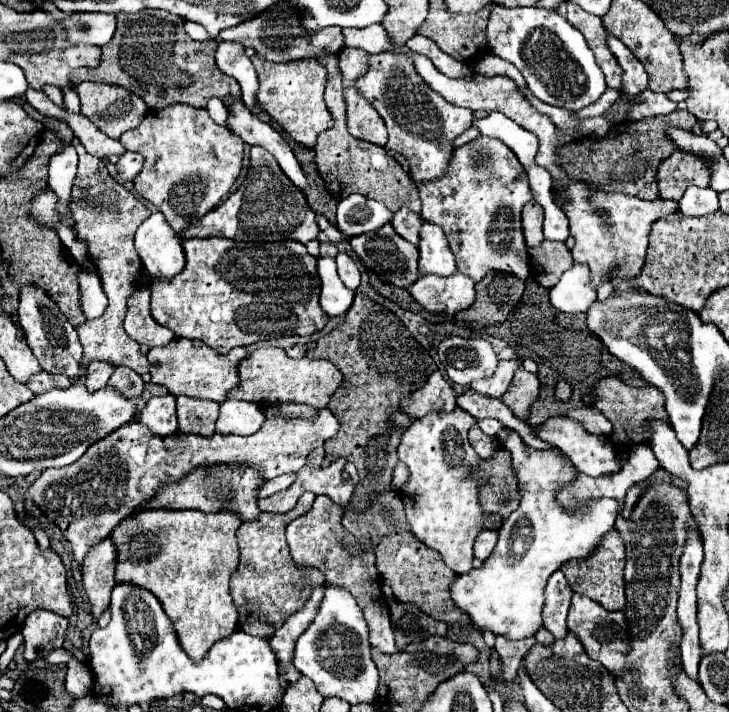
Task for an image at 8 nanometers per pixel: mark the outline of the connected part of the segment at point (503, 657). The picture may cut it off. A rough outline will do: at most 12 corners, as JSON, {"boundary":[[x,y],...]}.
{"boundary":[[497,638],[495,652],[503,682],[515,680],[535,638],[511,642]]}

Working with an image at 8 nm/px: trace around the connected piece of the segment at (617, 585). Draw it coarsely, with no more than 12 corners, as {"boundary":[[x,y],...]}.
{"boundary":[[611,530],[593,556],[561,566],[573,592],[625,606],[625,546]]}

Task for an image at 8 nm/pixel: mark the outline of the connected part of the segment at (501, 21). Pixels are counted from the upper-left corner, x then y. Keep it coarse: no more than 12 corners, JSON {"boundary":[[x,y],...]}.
{"boundary":[[491,4],[487,42],[545,104],[581,110],[605,92],[553,10]]}

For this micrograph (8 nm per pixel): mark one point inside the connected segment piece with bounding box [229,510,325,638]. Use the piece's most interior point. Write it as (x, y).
(261, 588)

